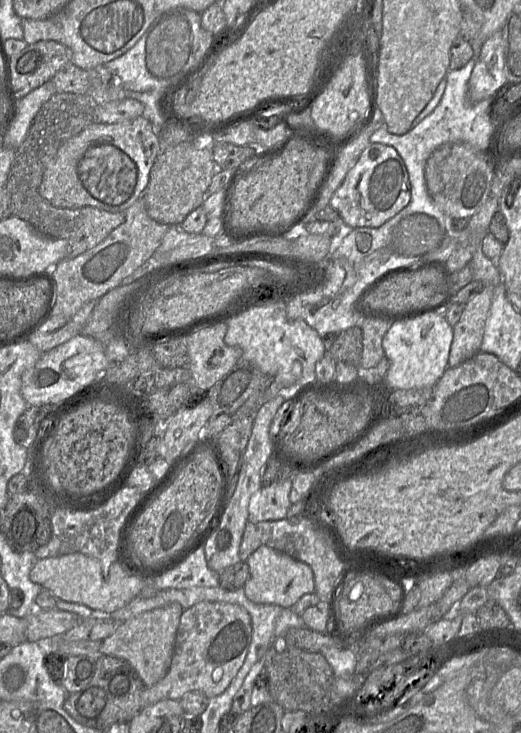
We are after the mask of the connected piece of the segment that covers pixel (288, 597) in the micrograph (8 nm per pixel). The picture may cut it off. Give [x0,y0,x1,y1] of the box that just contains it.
[243,545,315,608]

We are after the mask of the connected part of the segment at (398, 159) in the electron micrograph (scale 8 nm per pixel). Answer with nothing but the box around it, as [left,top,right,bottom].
[330,143,411,228]

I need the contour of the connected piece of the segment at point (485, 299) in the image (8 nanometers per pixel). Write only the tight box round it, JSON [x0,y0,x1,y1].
[448,286,492,367]

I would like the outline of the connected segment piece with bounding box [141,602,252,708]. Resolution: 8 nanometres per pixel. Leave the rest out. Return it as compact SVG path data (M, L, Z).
M200 602L184 609L176 633L170 667L161 680L146 687L142 694L141 707L161 700L179 700L188 692L202 692L209 698L221 694L243 665L251 639L251 617L239 605Z

